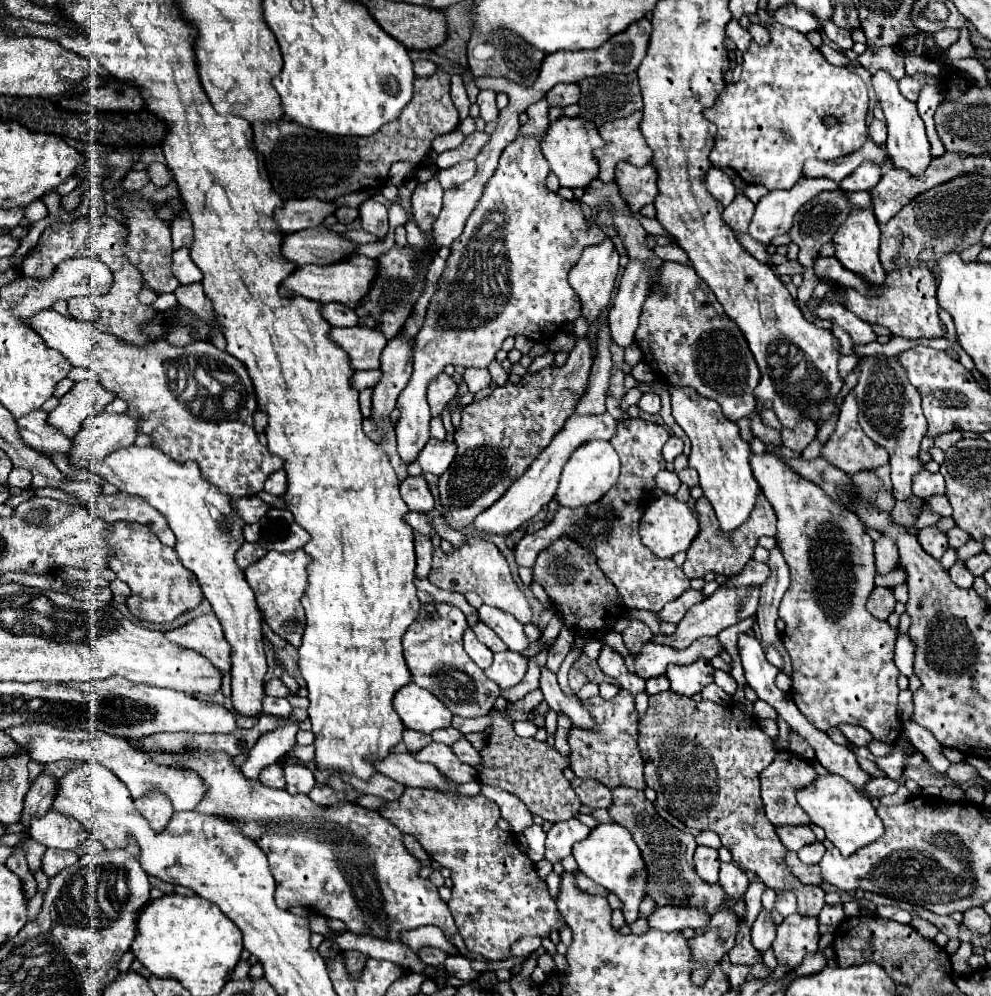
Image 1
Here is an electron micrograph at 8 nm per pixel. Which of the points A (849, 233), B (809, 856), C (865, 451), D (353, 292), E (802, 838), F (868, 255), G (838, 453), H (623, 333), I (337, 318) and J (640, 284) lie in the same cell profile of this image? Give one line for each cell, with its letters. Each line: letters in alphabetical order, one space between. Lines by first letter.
A F
B
C G
D
E
H J
I

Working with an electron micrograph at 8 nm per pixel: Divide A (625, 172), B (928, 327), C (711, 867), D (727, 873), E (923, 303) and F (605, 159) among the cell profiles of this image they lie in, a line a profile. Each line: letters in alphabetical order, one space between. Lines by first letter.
A
B E
C
D
F

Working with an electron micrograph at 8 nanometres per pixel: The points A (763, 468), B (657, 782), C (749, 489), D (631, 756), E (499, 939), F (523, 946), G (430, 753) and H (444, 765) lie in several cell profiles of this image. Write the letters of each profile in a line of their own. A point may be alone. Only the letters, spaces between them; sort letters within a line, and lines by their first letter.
A
B
C
D
E
F
G H

